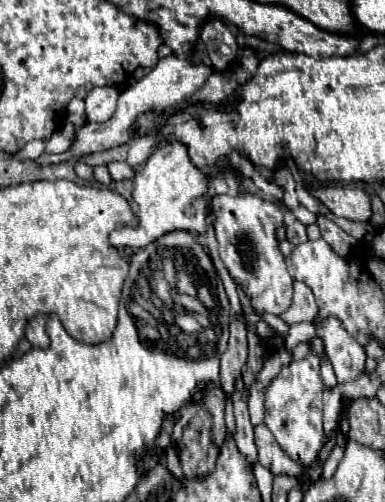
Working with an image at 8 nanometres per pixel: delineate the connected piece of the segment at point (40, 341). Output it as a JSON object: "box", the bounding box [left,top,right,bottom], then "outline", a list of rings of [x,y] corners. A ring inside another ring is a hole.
{"box":[25,315,49,347],"outline":[[[37,315],[33,317],[29,323],[27,323],[27,331],[25,331],[25,337],[27,341],[33,345],[33,347],[47,347],[49,343],[49,337],[45,333],[45,321],[47,317],[45,315]]]}

